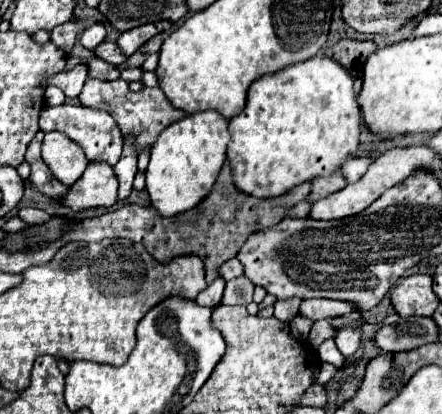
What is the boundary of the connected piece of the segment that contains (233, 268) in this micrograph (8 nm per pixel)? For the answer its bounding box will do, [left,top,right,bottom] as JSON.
[220,259,244,281]

